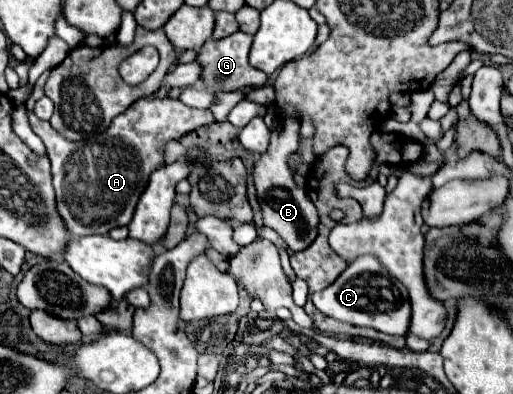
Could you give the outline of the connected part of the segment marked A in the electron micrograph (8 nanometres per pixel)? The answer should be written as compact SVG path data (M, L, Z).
M141 97L137 99L125 113L115 117L115 123L111 127L87 141L77 141L71 143L59 135L49 121L39 119L33 111L27 109L27 117L31 123L31 129L41 137L41 141L47 147L51 167L53 167L53 187L57 193L57 209L69 229L71 235L107 235L113 227L127 225L133 217L135 205L147 185L147 177L151 169L163 165L163 145L169 139L179 139L179 135L189 133L191 129L199 129L199 125L207 125L213 121L213 115L209 109L195 109L179 99L171 97Z

